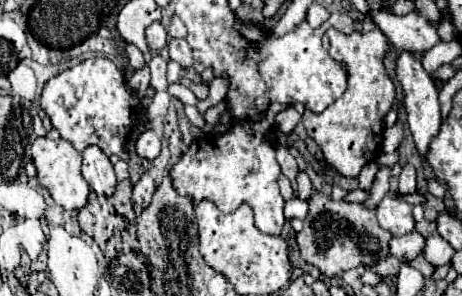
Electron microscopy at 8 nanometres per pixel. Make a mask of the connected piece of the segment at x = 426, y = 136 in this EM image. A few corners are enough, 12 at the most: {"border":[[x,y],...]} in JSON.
{"border":[[398,53],[396,75],[416,149],[442,125],[438,89],[422,63]]}

